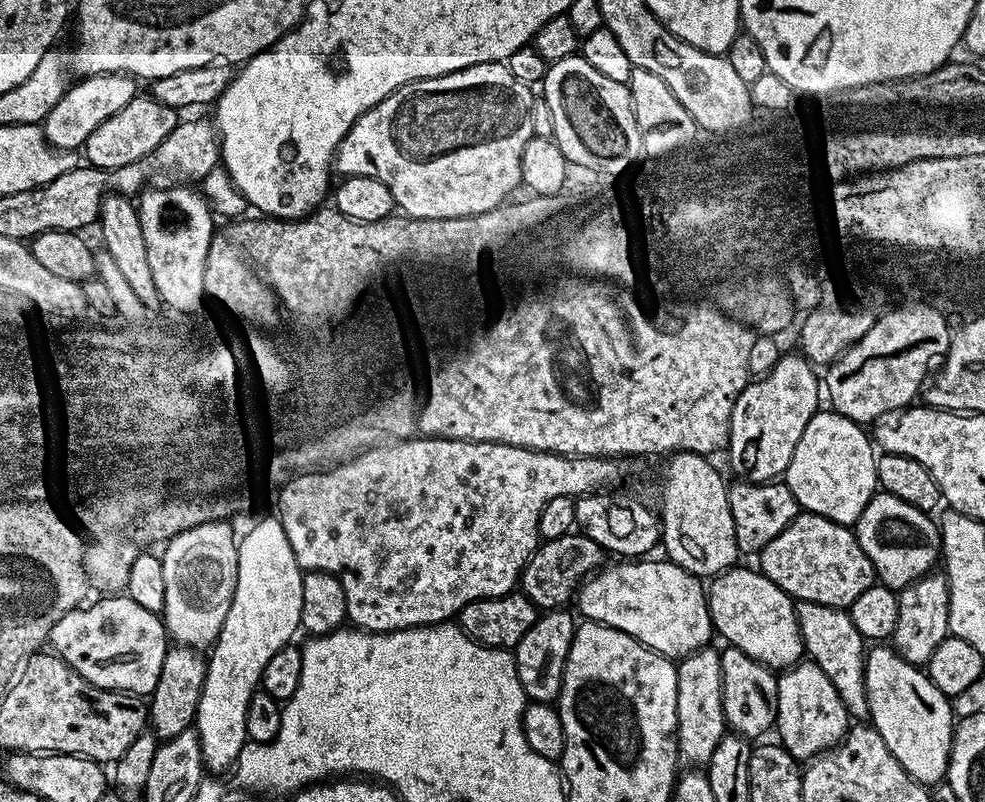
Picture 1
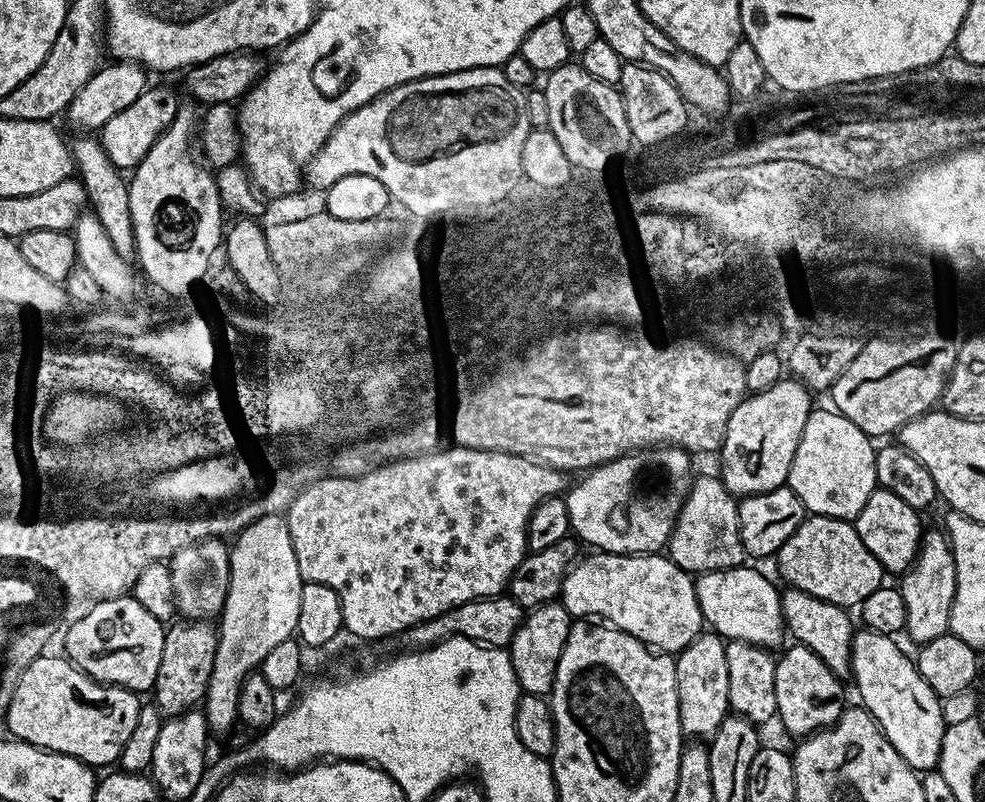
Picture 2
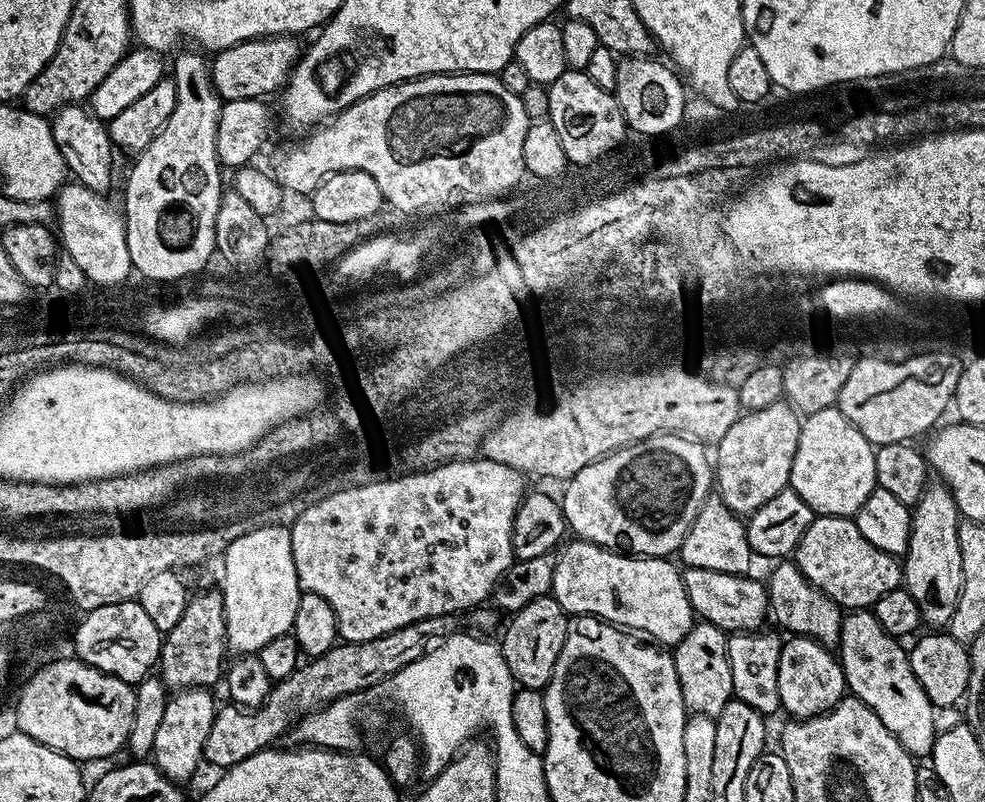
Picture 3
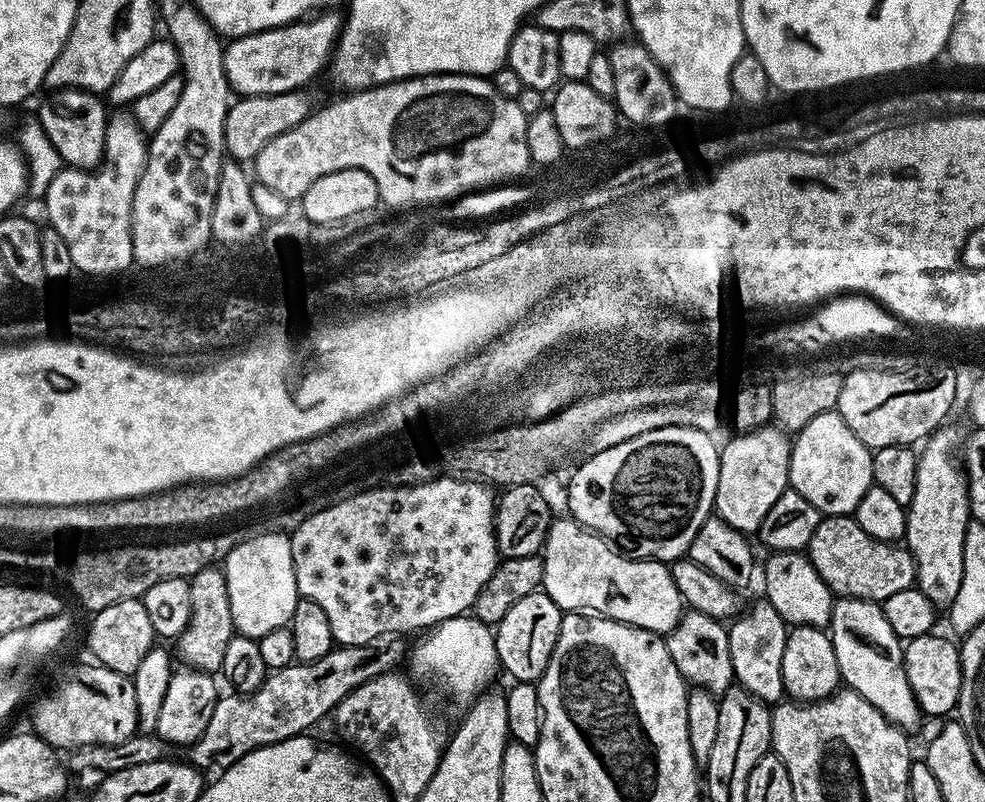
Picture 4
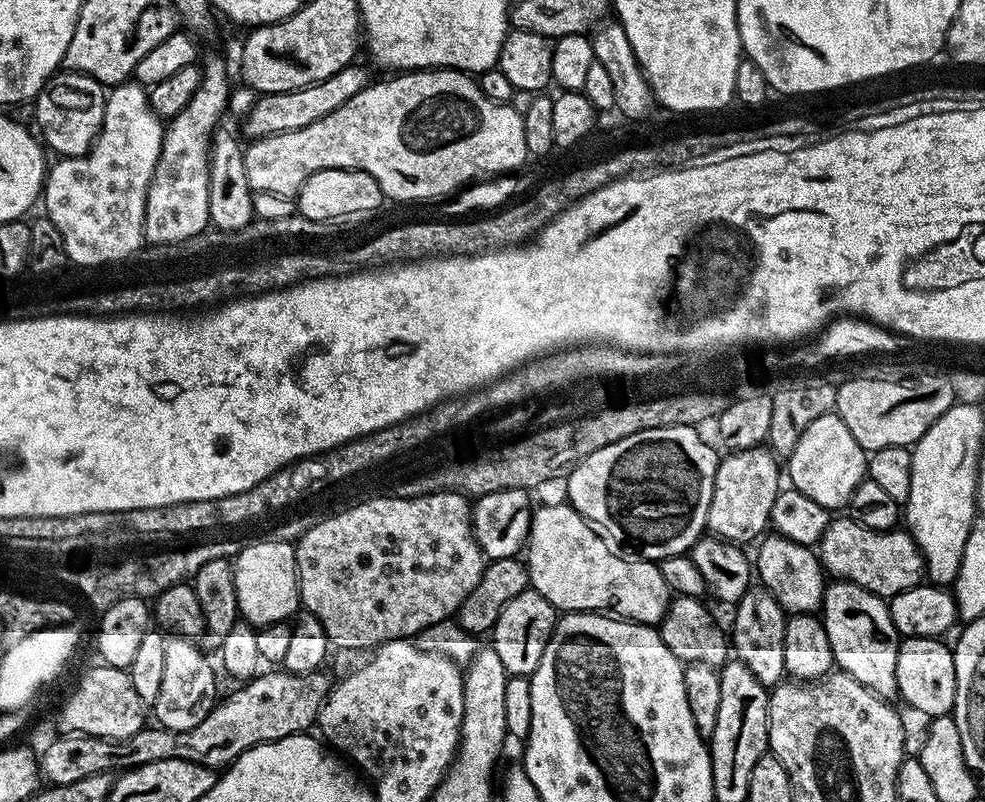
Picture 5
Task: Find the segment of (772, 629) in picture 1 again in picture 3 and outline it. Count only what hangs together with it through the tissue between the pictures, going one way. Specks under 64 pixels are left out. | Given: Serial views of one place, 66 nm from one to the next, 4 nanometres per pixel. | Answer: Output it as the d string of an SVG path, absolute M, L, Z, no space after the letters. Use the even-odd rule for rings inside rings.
M701 568L683 569L686 594L692 603L692 611L705 624L718 626L725 634L735 634L745 630L756 630L769 615L768 590L763 583L751 580L751 575L735 576L722 574L718 570Z

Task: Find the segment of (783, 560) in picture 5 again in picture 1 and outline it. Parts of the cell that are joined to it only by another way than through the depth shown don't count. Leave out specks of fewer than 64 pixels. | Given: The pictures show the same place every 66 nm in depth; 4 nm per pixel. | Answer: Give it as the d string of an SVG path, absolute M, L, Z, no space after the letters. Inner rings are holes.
M802 600L796 604L796 617L800 623L805 653L822 670L822 674L834 682L849 713L853 717L863 717L868 711L868 697L864 691L866 641L862 634L858 634L858 626L854 626L848 611Z

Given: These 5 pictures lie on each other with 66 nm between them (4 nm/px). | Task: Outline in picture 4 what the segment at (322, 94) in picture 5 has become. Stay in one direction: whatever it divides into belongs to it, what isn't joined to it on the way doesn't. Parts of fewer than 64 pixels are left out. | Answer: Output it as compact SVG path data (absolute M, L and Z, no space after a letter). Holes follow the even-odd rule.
M307 91L283 92L269 96L241 96L231 101L226 122L224 123L224 147L227 155L236 162L255 161L256 155L266 146L266 142L274 142L278 134L286 134L286 130L294 130L306 117L314 111L314 103L307 96Z

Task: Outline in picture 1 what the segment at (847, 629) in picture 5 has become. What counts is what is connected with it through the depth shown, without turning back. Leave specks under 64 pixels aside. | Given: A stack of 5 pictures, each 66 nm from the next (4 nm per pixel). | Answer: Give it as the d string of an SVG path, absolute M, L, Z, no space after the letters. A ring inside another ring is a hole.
M872 646L864 658L864 691L868 697L867 715L882 742L898 758L908 775L925 786L945 779L952 750L954 715L949 697L934 686L917 665L906 662L892 646Z

